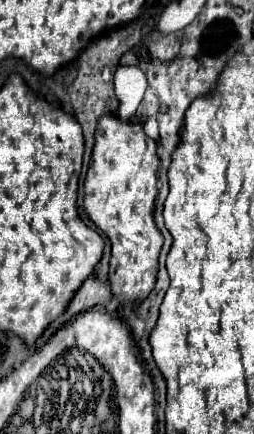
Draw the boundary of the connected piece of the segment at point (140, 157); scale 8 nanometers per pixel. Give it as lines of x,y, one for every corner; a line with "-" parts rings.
105,113
97,121
95,147
85,177
85,211
89,219
111,239
109,283
123,303
143,301
155,283
157,257
163,235
155,225
153,207
157,187
157,141
147,137
139,119
123,121
117,113

